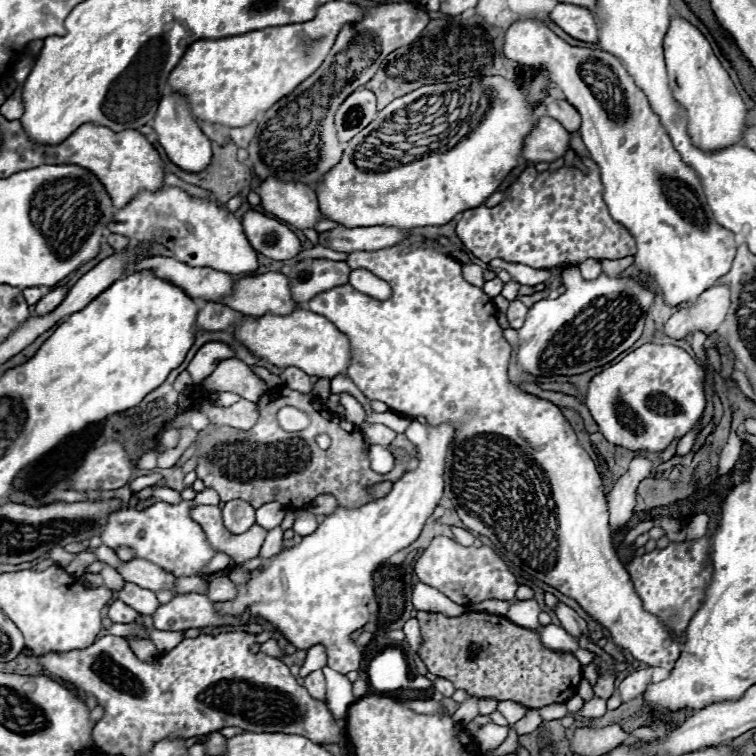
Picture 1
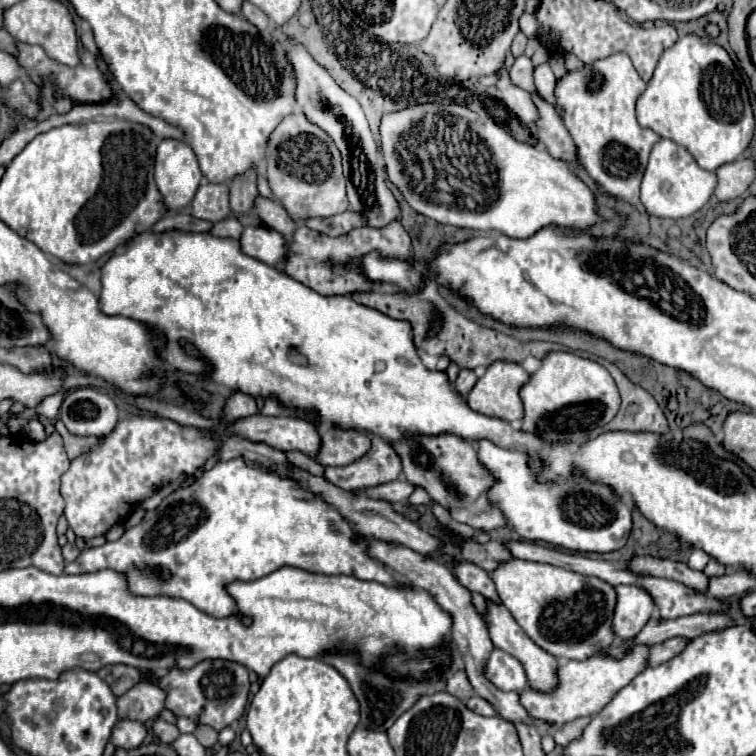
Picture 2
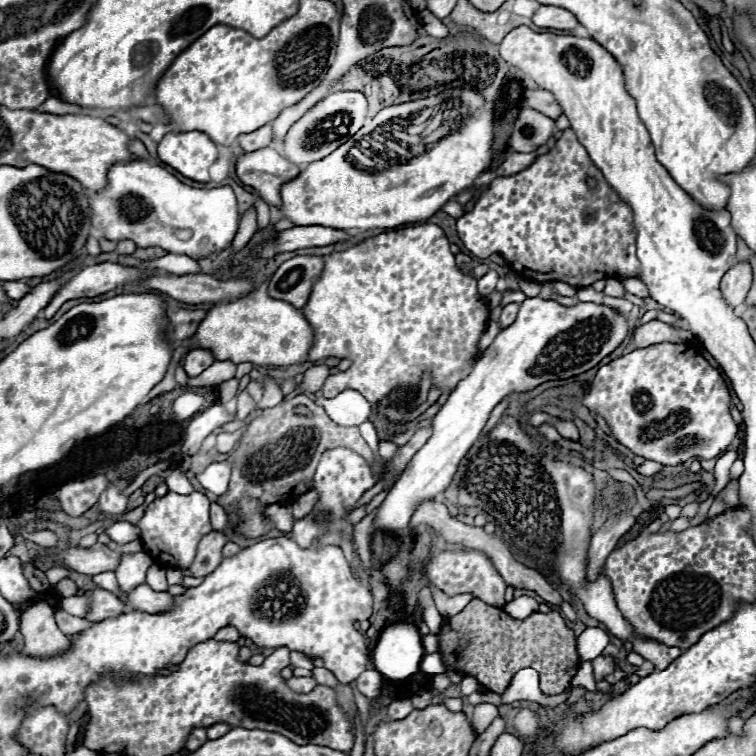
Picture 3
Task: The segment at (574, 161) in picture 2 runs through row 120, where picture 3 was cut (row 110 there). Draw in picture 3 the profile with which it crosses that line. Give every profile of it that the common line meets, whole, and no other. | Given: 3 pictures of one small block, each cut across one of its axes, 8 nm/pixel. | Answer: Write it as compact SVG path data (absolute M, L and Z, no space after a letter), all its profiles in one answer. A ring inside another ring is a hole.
M526 90L524 92L524 106L530 106L554 120L558 116L562 116L562 108L558 106L554 94L550 94L548 90Z

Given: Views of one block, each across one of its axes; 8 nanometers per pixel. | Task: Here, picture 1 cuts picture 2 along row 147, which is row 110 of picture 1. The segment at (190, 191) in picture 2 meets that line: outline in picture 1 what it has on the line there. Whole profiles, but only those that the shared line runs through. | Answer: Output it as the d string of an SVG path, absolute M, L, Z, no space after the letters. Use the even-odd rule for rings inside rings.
M166 94L158 106L158 116L152 124L160 146L164 148L166 156L170 158L172 164L182 168L184 172L202 172L208 168L212 162L212 150L210 150L210 140L202 134L198 124L194 122L188 102L180 94Z

